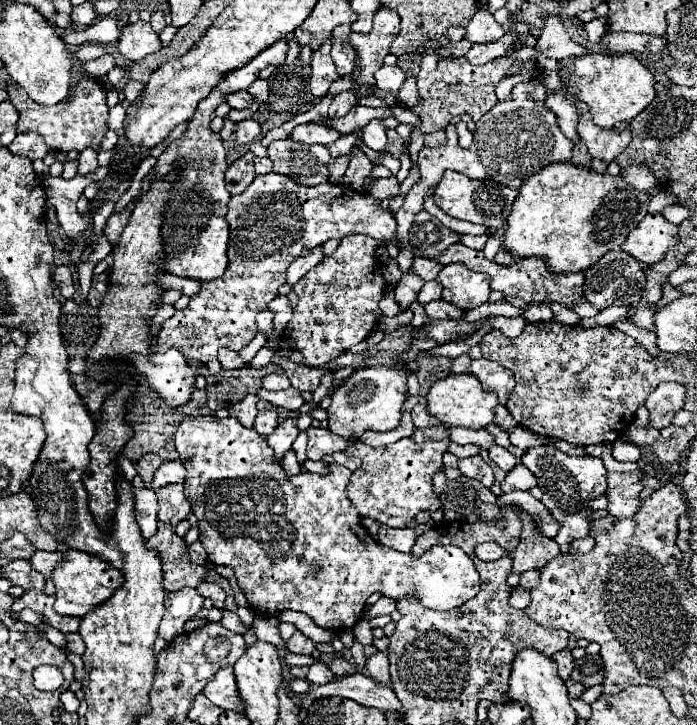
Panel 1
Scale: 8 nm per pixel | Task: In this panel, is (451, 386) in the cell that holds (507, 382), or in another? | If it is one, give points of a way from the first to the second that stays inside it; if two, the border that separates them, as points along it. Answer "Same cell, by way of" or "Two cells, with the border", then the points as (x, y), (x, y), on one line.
Two cells, with the border (468, 373), (476, 376), (487, 392), (495, 393), (499, 404)

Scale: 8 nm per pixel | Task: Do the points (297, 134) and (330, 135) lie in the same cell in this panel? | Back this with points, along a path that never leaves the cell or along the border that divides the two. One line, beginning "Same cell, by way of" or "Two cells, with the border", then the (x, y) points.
Same cell, by way of (306, 138)

